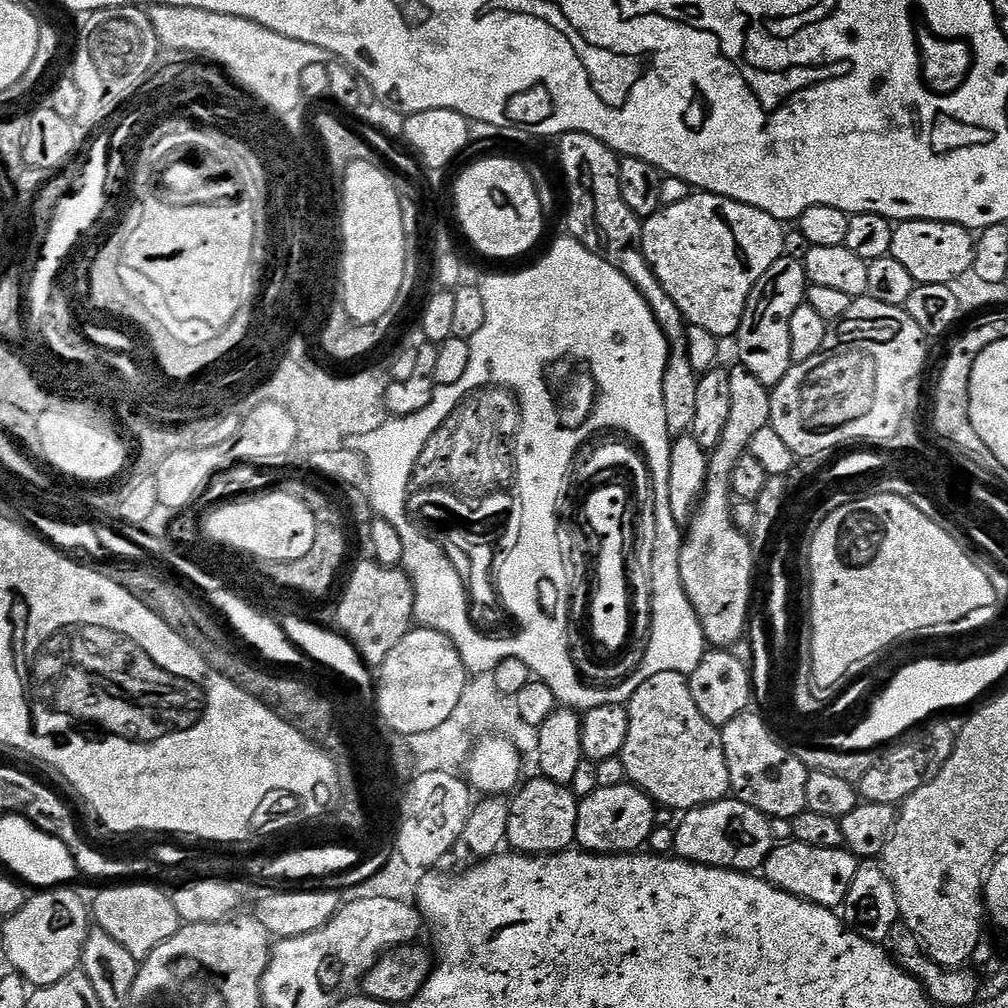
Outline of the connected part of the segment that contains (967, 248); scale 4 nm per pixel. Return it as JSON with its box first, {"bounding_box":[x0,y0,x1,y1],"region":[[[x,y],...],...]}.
{"bounding_box":[890,220,976,285],"region":[[[901,220],[892,229],[890,255],[906,266],[917,284],[955,285],[959,276],[968,276],[974,262],[976,242],[973,233],[960,224],[944,224],[941,220]]]}

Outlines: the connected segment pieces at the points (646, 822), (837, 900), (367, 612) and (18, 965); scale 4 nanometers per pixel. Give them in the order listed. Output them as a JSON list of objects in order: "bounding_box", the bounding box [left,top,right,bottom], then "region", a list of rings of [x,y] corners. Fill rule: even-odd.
[{"bounding_box":[576,782,657,856],"region":[[[631,782],[595,788],[589,796],[580,800],[576,844],[585,852],[599,852],[602,856],[639,853],[656,827],[657,811],[654,801]]]},{"bounding_box":[762,842,858,909],"region":[[[780,842],[773,847],[771,854],[766,858],[762,869],[763,879],[768,880],[776,888],[786,890],[803,900],[814,902],[823,908],[839,909],[844,903],[846,894],[850,890],[850,882],[854,882],[854,874],[858,867],[857,857],[847,848],[838,850],[821,850],[818,846],[806,846],[795,842]]]},{"bounding_box":[336,558,414,669],"region":[[[365,558],[360,565],[352,572],[352,577],[348,580],[348,585],[344,588],[344,597],[340,600],[340,605],[336,608],[336,624],[343,635],[348,637],[348,641],[356,646],[356,652],[364,659],[364,663],[369,669],[379,669],[381,664],[386,662],[390,655],[390,650],[406,638],[406,634],[412,631],[414,627],[414,590],[412,589],[412,580],[403,567],[397,566],[391,568],[385,564],[379,564],[378,561],[371,558]]]},{"bounding_box":[3,886,90,988],"region":[[[59,886],[37,891],[36,897],[25,899],[18,914],[3,921],[4,952],[11,967],[19,972],[29,985],[45,988],[80,968],[82,950],[90,931],[90,908],[71,887]]]}]

